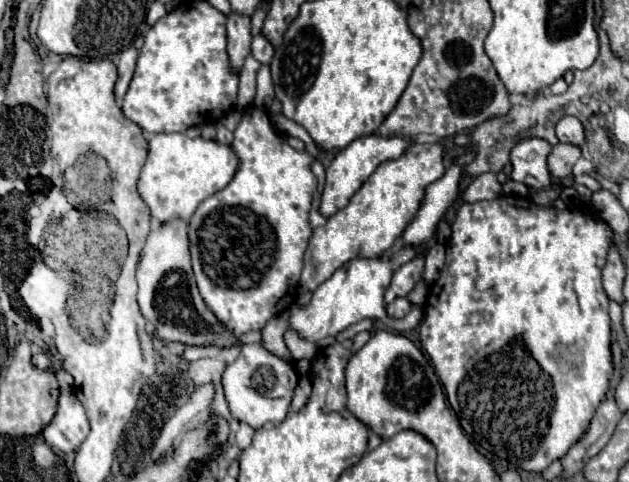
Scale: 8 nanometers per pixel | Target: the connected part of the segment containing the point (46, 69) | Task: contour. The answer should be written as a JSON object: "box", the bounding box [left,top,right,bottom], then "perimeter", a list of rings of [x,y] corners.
{"box":[41,50,67,95],"perimeter":[[[48,50],[48,56],[46,58],[41,58],[42,70],[41,73],[45,80],[46,95],[47,95],[47,78],[57,70],[57,66],[61,64],[61,60],[65,60],[67,55],[55,54]]]}

